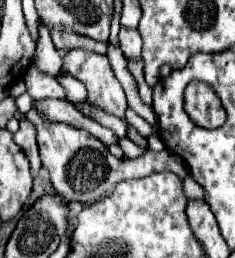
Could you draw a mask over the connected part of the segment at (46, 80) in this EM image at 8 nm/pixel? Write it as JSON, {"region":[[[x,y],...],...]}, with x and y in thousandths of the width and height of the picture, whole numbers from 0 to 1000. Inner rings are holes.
{"region":[[[145,256],[119,264],[102,318],[111,318],[111,357],[119,357],[145,388],[170,388],[170,380],[281,380],[281,372],[272,372],[272,349],[264,349],[264,333],[238,318],[238,302],[162,279]]]}

